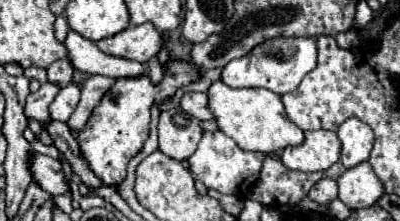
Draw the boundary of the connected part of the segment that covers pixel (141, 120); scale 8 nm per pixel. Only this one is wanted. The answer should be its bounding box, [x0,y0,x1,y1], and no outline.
[77,62,201,186]

